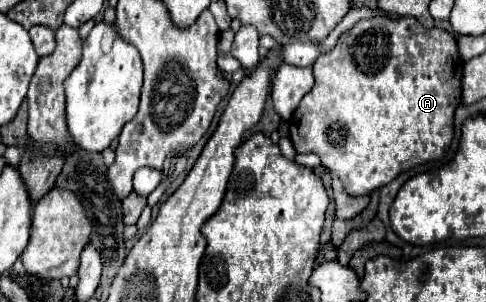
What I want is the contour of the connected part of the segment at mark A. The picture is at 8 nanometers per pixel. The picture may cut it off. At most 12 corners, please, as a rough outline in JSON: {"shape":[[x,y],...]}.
{"shape":[[360,19],[290,119],[348,195],[446,153],[456,41]]}

